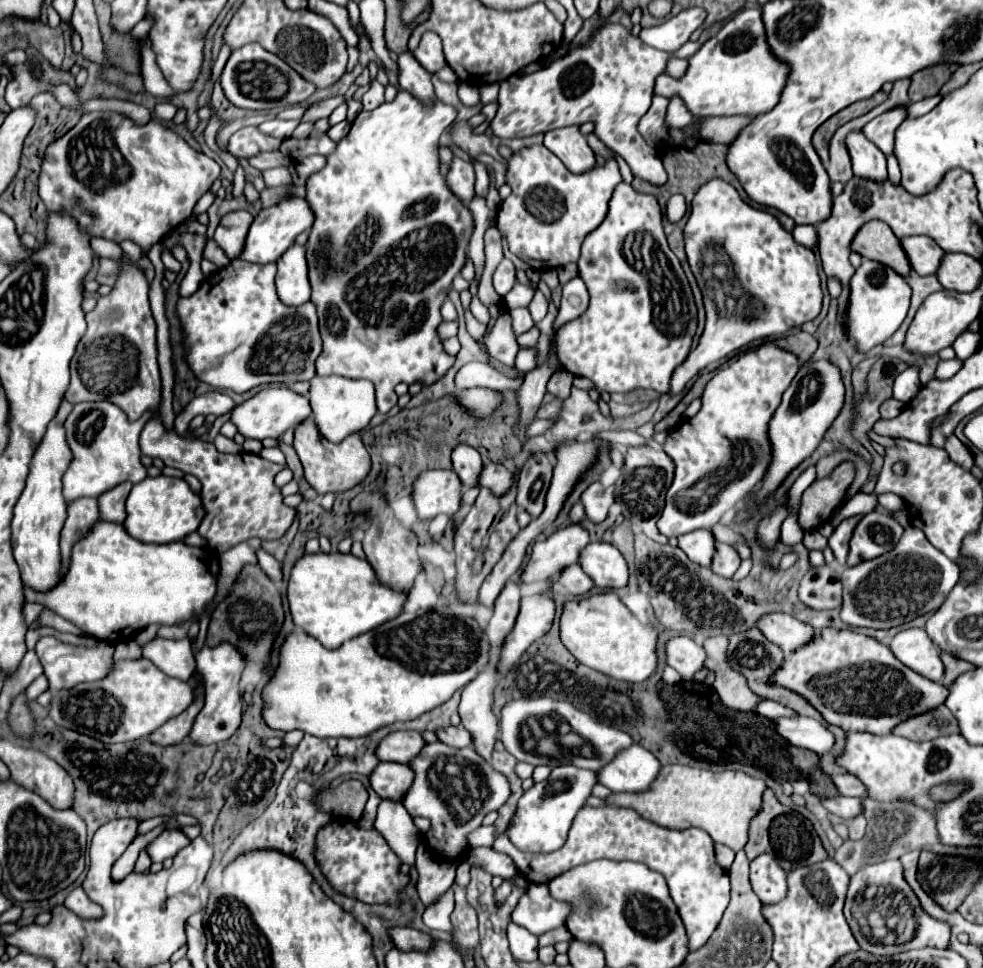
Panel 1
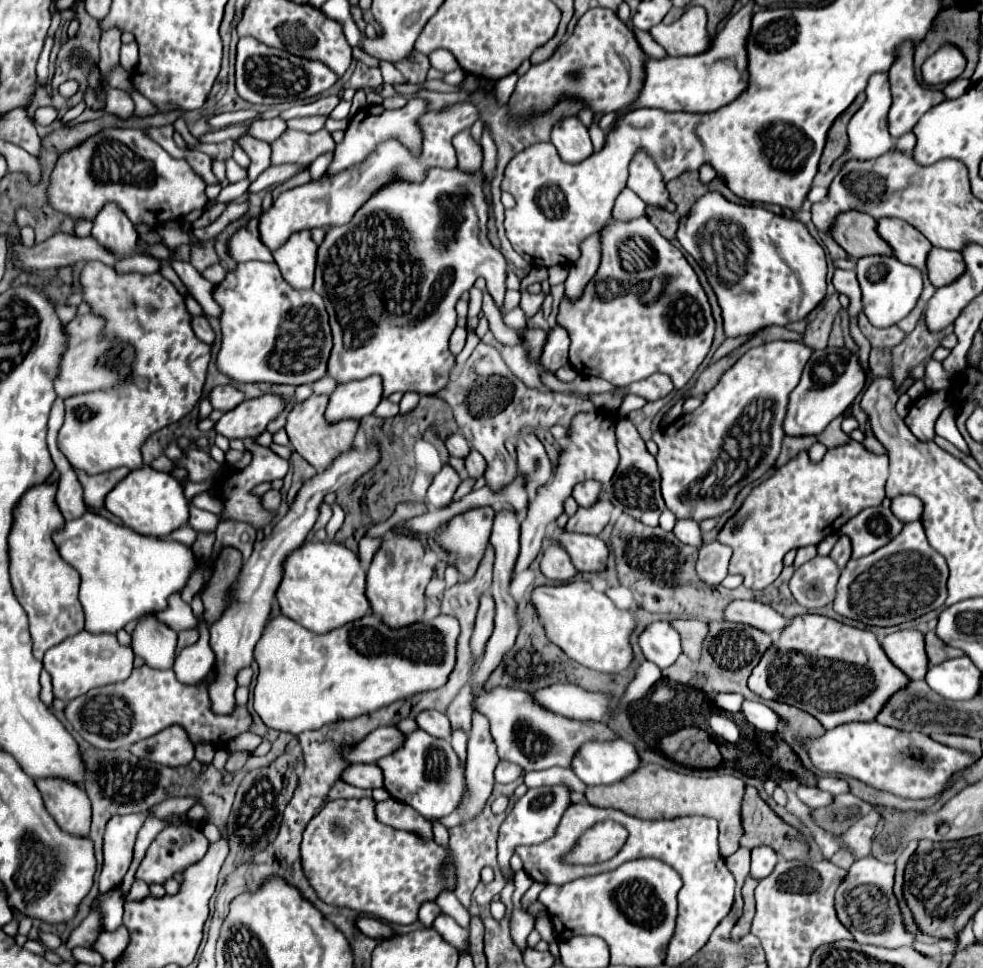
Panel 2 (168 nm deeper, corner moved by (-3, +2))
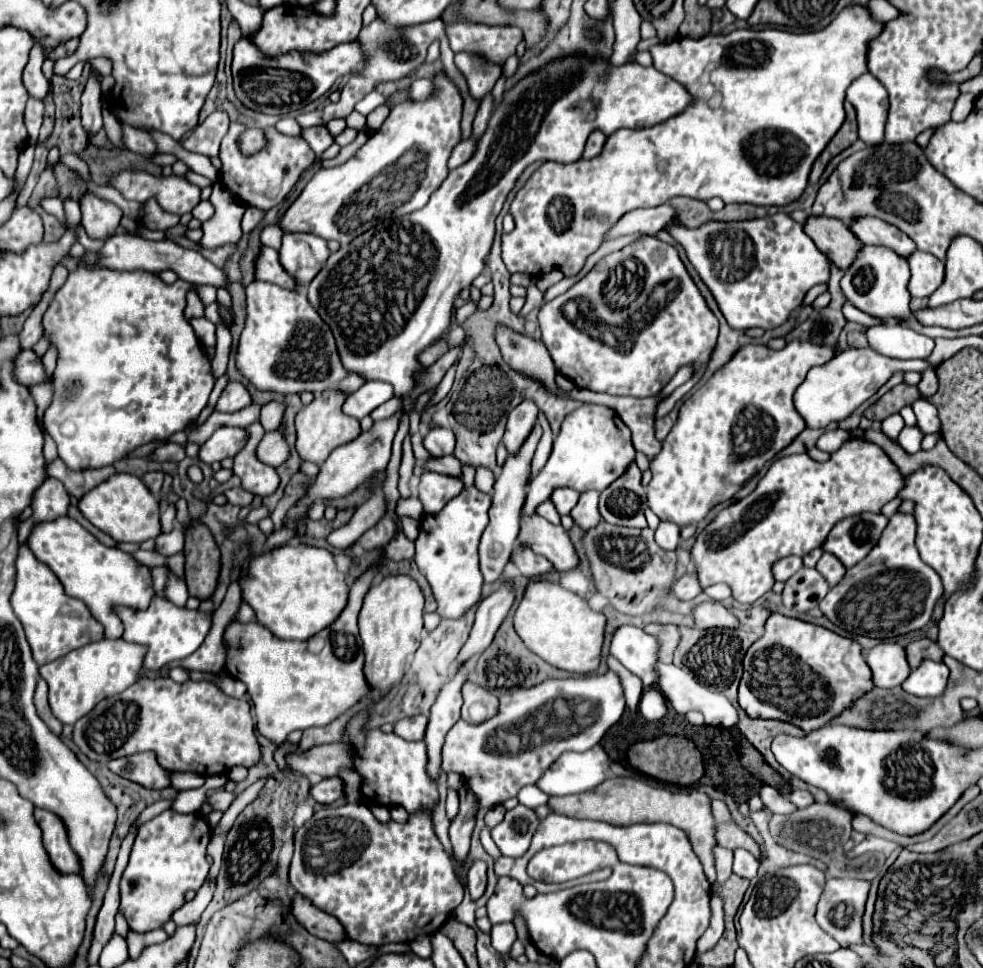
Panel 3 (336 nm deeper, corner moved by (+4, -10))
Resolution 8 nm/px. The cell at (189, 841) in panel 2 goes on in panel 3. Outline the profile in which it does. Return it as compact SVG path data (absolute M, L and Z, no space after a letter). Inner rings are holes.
M166 810L140 826L130 862L120 878L120 912L132 932L162 928L182 908L186 892L196 892L204 884L210 868L206 862L210 836L212 828L206 818L200 824L198 814L178 814L174 810Z

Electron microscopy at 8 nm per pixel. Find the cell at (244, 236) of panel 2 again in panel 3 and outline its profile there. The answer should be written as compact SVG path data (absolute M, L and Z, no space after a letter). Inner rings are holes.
M262 248L262 254L256 262L256 278L278 284L286 290L300 290L300 286L296 286L296 280L290 274L286 274L286 270L280 266L278 250L274 248Z

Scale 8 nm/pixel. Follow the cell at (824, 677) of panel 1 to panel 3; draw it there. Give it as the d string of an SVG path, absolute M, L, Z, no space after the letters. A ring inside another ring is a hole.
M770 614L770 618L764 624L762 638L758 638L748 648L742 666L744 674L738 688L738 702L742 710L750 718L772 718L790 722L804 732L826 726L834 716L838 716L844 708L852 706L856 698L860 698L874 686L870 668L862 656L862 646L856 640L838 636L828 628L788 618L782 614Z

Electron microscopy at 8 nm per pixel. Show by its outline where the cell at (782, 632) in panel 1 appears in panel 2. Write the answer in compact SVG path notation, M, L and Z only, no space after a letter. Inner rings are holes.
M755 600L731 602L725 610L725 618L729 622L741 622L741 624L753 626L757 630L763 630L763 632L771 634L773 638L779 638L779 634L787 626L787 620L777 610L773 610L767 604L755 602Z

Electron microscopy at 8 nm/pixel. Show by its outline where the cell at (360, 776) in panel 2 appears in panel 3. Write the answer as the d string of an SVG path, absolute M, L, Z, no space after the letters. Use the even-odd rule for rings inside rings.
M324 778L320 780L318 784L310 786L310 796L318 802L318 804L332 804L336 800L342 798L342 792L344 786L342 786L342 780L340 778Z

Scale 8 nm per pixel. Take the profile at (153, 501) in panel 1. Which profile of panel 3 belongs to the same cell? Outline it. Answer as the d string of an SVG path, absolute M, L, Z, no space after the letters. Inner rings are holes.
M114 474L78 500L82 516L116 542L144 542L160 534L160 504L144 482L132 474Z

